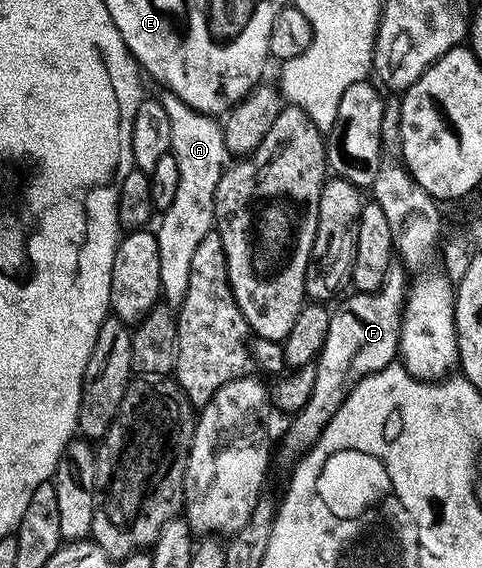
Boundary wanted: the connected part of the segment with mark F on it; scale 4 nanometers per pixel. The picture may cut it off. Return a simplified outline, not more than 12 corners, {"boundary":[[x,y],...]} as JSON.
{"boundary":[[393,267],[378,293],[332,312],[313,391],[279,453],[294,464],[361,379],[399,352],[408,285]]}

